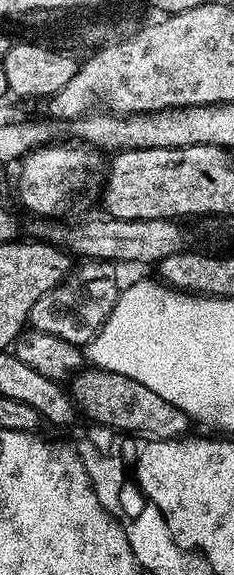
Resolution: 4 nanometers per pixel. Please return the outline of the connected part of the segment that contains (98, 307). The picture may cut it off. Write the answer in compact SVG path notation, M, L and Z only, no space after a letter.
M87 260L80 266L72 267L65 279L49 294L41 294L37 302L33 302L33 310L29 324L36 332L53 334L57 338L65 338L65 342L85 346L101 330L101 326L109 318L113 306L121 291L121 284L115 281L115 272L110 263L102 260Z

